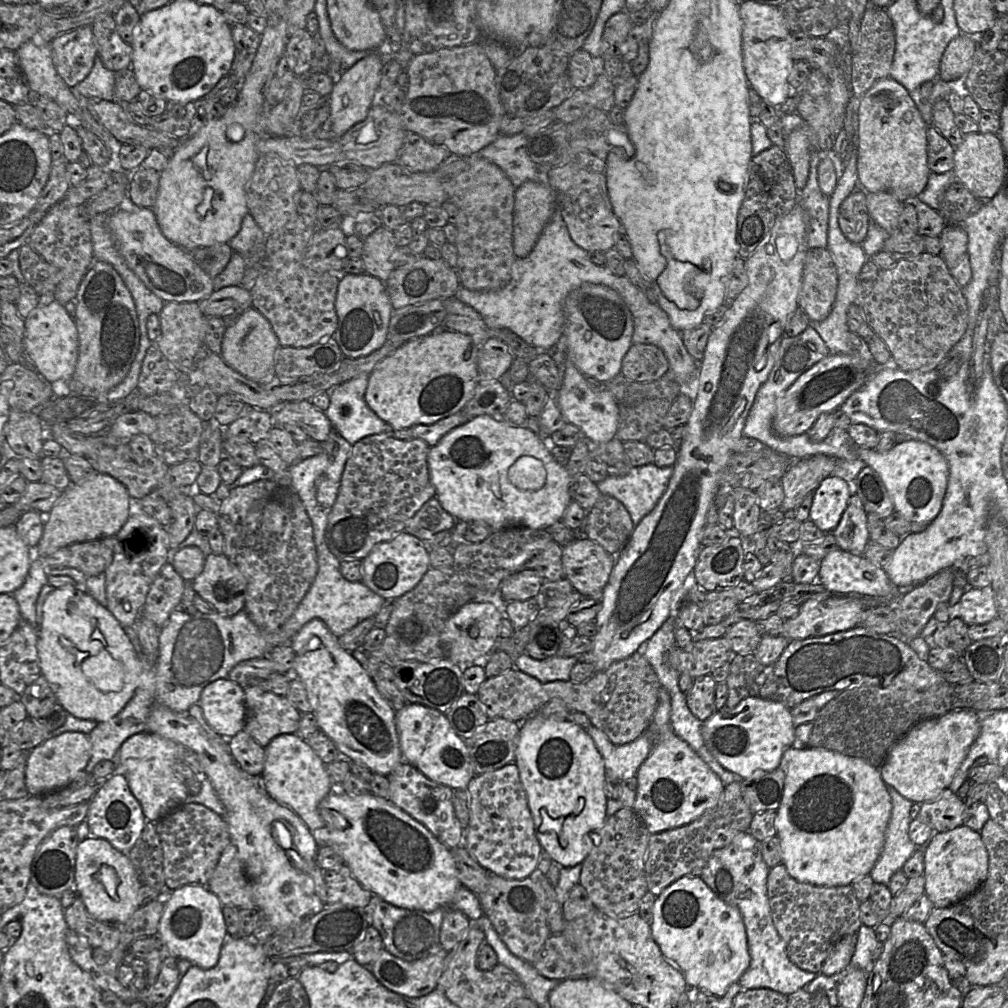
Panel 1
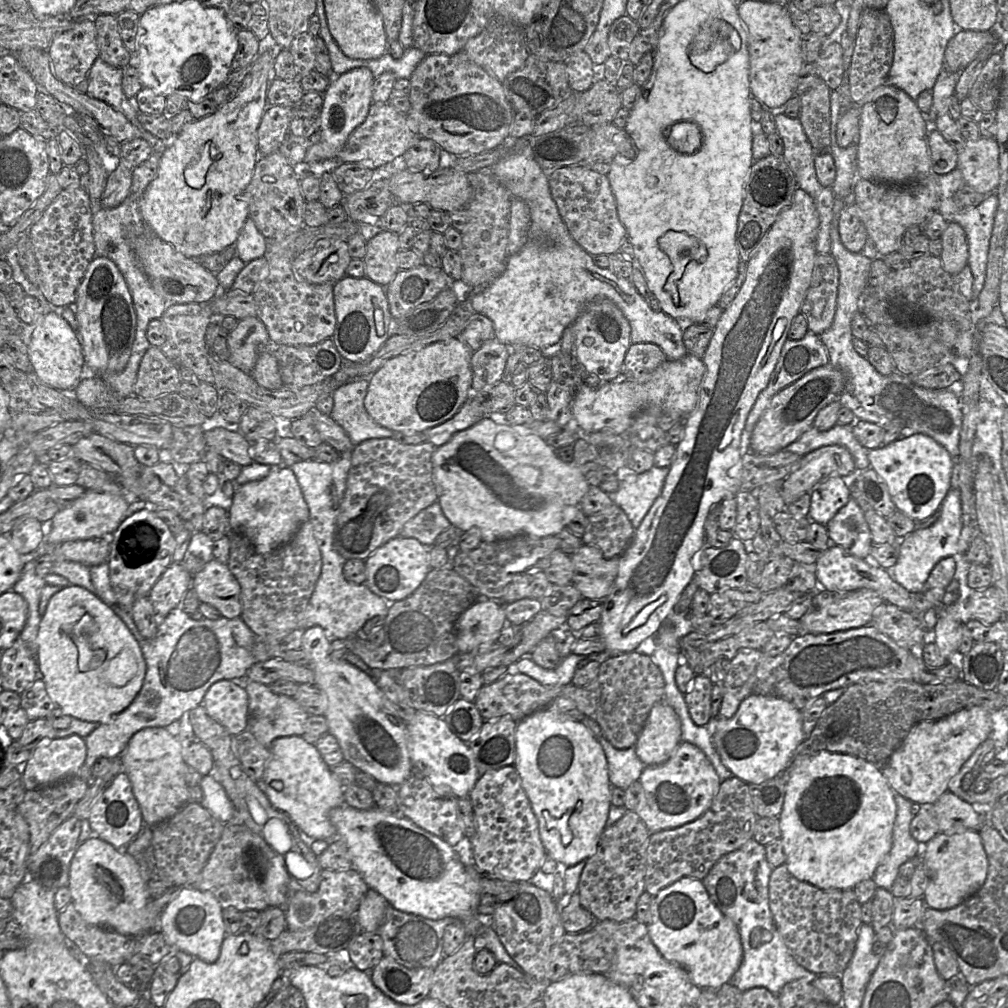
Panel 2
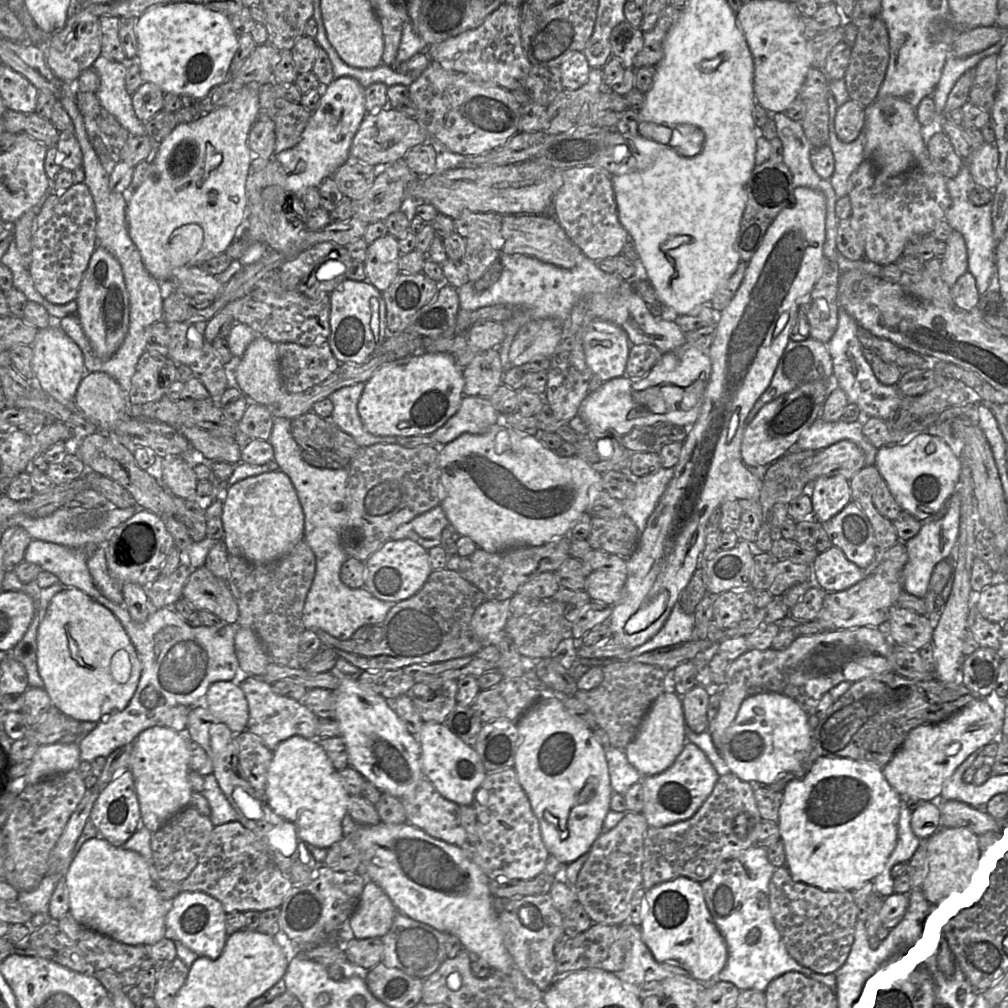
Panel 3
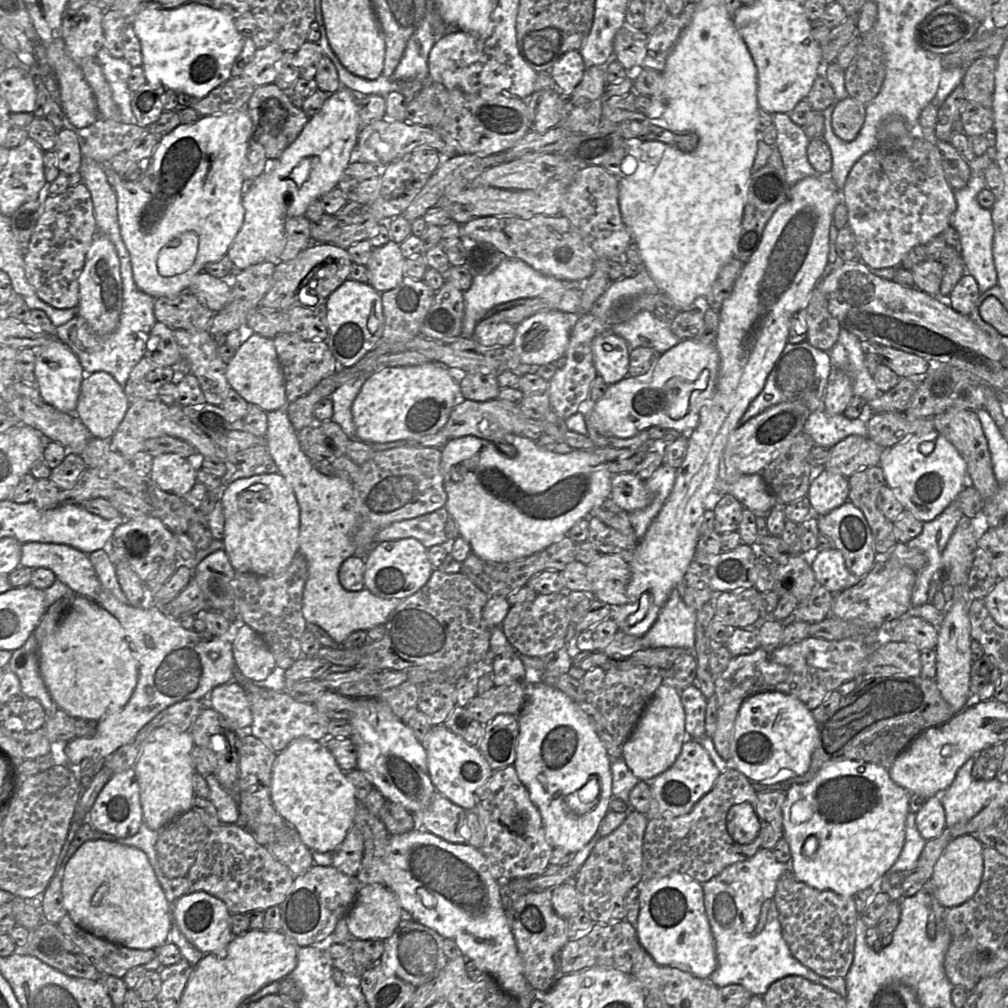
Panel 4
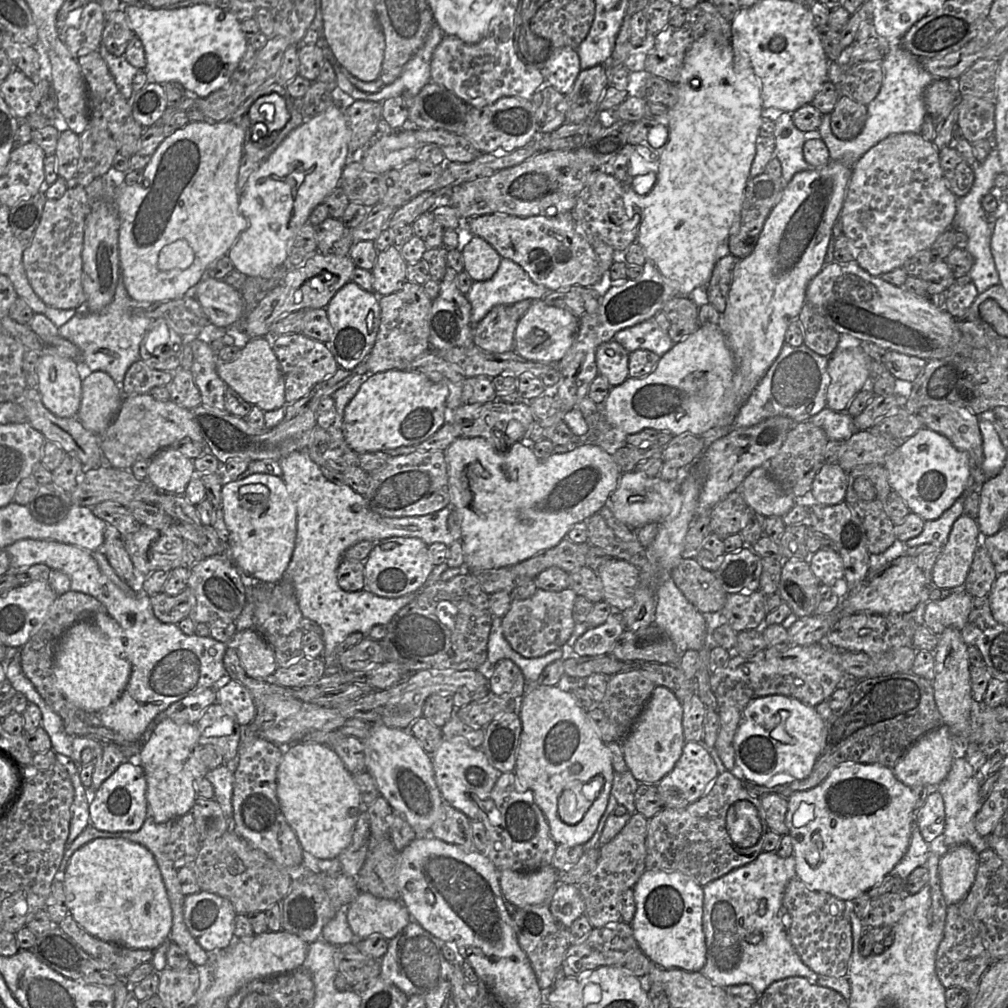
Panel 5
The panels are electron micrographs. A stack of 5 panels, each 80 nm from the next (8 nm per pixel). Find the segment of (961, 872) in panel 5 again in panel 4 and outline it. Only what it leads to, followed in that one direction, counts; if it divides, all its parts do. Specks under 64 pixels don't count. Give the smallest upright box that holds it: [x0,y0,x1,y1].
[930,835,983,908]

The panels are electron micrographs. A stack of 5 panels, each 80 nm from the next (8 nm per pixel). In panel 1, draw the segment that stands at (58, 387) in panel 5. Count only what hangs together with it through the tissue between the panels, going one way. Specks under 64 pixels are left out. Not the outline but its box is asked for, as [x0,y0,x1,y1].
[24,299,78,383]

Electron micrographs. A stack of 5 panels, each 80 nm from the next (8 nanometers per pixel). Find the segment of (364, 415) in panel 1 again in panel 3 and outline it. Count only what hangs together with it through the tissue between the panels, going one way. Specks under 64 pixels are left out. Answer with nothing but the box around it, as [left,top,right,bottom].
[323,382,397,447]

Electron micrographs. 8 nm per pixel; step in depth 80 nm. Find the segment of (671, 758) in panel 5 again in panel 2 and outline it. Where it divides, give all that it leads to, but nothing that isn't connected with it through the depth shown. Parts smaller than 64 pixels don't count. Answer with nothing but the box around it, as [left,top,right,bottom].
[634,700,681,766]

